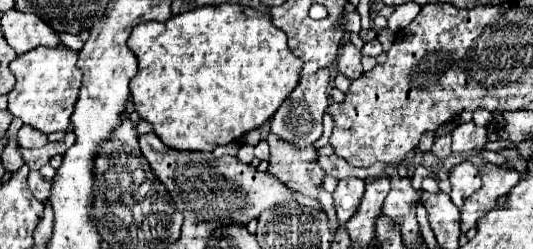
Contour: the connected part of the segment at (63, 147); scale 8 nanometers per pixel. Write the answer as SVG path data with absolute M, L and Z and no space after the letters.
M68 130L66 136L64 136L64 140L60 140L60 142L48 142L44 148L38 148L38 150L28 150L28 148L18 146L18 152L22 154L24 164L28 164L30 170L38 170L40 166L48 164L48 160L50 160L54 154L66 152L72 144L74 144L74 134Z

